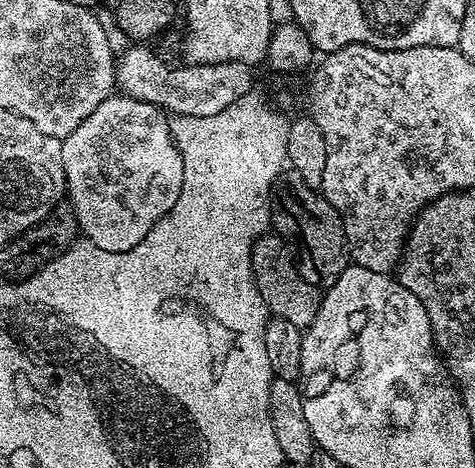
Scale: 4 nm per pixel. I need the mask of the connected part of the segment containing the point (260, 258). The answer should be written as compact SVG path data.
M277 234L259 236L254 248L250 251L250 261L267 309L275 317L287 319L298 328L305 329L309 326L320 310L323 293L319 285L308 282L302 277L291 245Z

